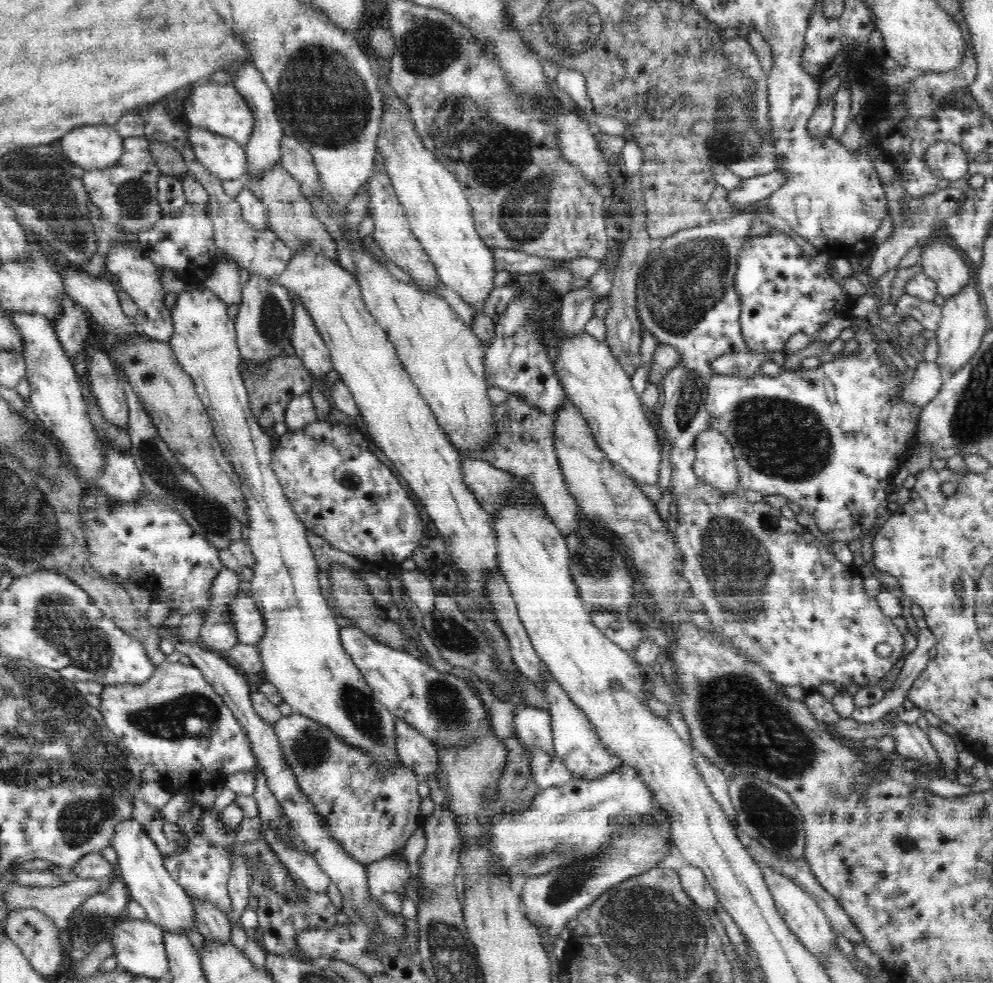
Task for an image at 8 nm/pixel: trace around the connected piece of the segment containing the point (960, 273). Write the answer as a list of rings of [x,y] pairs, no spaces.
[[[928,243],[923,250],[921,264],[923,273],[932,279],[945,300],[961,293],[964,285],[972,281],[971,268],[961,259],[960,252],[948,243]]]

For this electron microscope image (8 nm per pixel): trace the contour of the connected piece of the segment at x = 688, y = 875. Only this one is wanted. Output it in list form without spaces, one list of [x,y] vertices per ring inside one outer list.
[[[682,864],[676,867],[676,871],[679,873],[683,891],[702,910],[705,910],[707,913],[710,910],[716,911],[716,906],[718,906],[719,902],[718,897],[702,870],[696,866]]]

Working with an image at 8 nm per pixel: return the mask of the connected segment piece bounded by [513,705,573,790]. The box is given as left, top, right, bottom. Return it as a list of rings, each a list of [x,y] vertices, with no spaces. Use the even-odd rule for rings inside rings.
[[[528,705],[518,706],[514,710],[513,721],[519,741],[529,755],[529,767],[533,781],[539,786],[539,790],[553,786],[560,786],[572,780],[572,771],[562,763],[562,759],[556,755],[554,748],[553,733],[551,730],[551,718],[548,710],[530,707]]]

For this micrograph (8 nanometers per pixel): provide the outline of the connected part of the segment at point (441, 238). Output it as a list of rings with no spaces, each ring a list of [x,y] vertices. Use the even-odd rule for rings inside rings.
[[[392,88],[383,90],[382,118],[376,148],[384,159],[384,169],[394,192],[405,210],[412,234],[420,241],[442,283],[458,292],[477,313],[494,290],[494,254],[480,238],[472,216],[471,206],[462,192],[460,181],[436,159],[415,132],[408,104]]]

